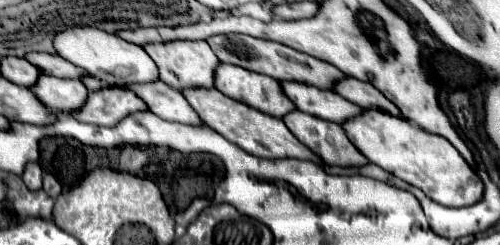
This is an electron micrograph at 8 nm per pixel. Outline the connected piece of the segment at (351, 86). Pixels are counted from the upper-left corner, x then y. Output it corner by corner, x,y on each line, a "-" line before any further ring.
346,77
334,83
334,93
338,93
340,97
348,99
350,103
358,105
358,107
368,107
368,109
378,109
378,111
386,111
390,115
398,115
398,109
378,91
374,89
370,83
358,81
354,77

